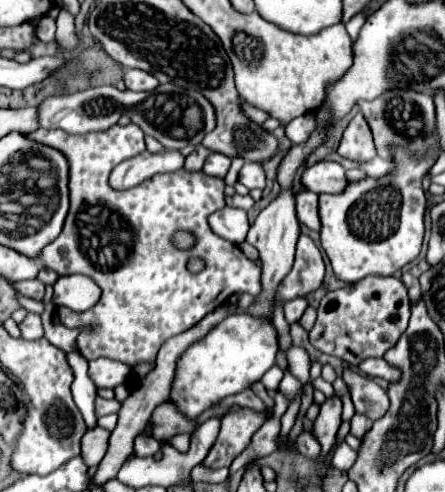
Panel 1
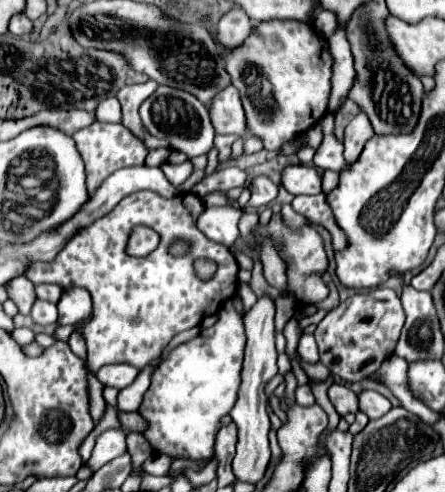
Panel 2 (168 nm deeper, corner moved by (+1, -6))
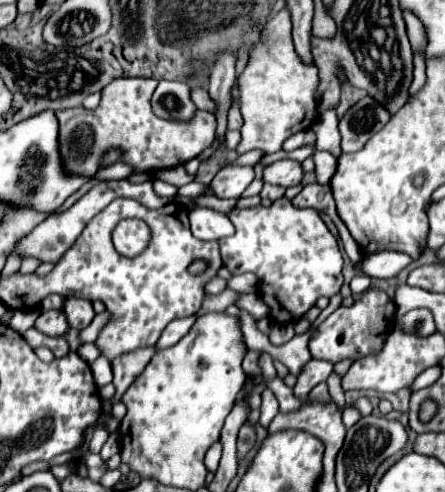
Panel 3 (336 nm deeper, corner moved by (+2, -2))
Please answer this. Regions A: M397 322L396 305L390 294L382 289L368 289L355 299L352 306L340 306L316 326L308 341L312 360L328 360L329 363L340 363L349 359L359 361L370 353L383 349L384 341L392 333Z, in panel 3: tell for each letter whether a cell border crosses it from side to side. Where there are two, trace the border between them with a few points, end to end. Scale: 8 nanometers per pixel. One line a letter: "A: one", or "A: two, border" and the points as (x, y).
A: one

